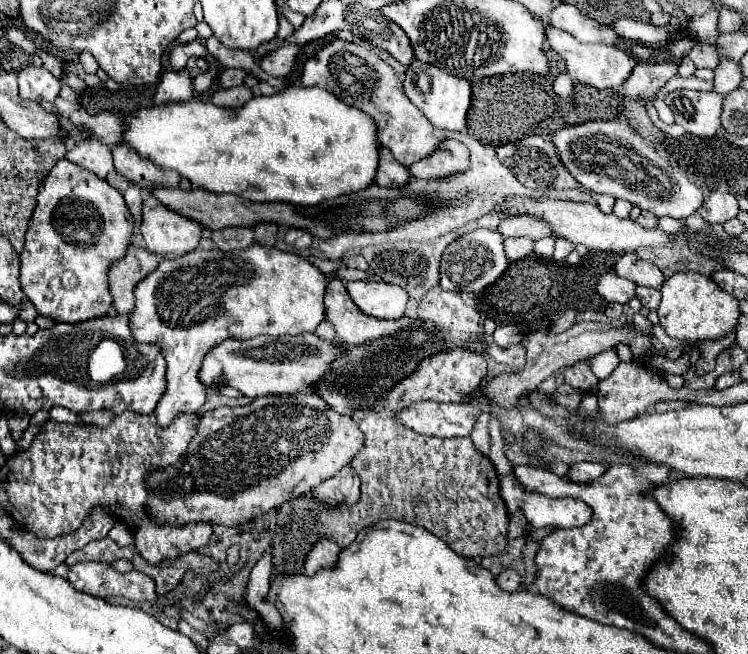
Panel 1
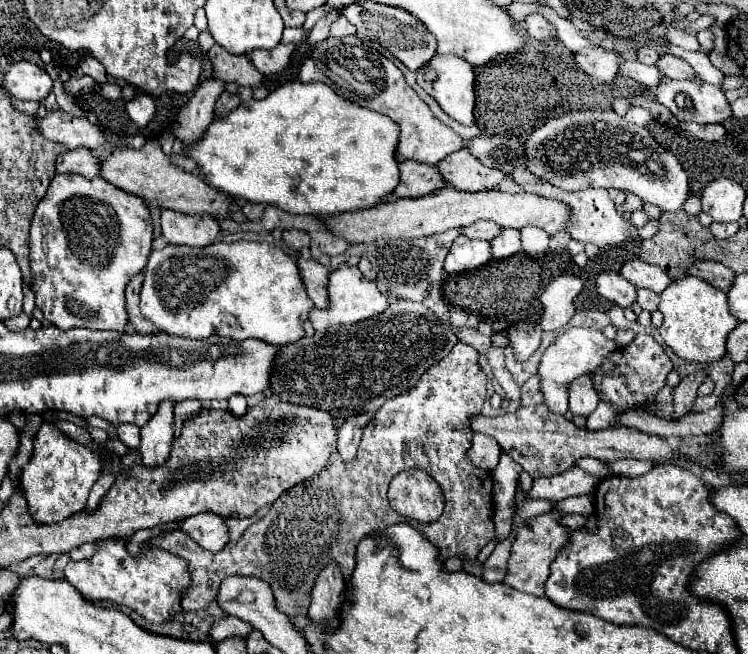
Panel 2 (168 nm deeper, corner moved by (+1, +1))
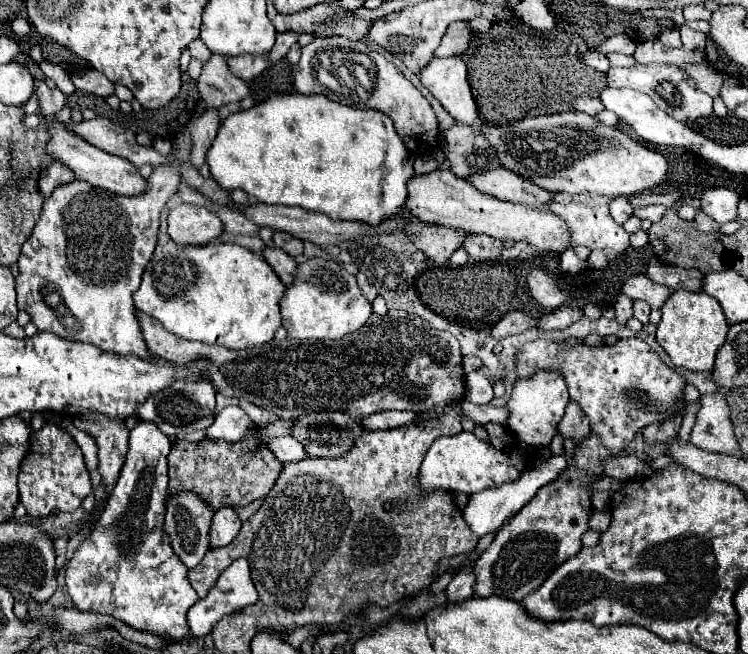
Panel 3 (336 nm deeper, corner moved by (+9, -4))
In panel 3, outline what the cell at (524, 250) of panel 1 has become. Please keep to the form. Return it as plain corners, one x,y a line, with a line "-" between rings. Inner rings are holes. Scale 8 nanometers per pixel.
470,234
464,238
462,248
466,248
472,260
498,260
502,256
502,240
486,236
486,234

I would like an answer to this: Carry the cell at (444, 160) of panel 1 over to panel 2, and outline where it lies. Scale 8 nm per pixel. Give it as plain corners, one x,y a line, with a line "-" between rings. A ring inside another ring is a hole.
466,147
442,159
438,163
438,171
442,179
458,191
494,189
502,179
506,179
506,175
498,169
490,169
478,163
478,159

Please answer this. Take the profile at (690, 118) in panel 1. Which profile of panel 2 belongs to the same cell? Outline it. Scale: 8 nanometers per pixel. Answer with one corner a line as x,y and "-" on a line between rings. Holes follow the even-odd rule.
666,79
656,87
656,97
680,121
708,125
724,123
730,117
730,105
718,85

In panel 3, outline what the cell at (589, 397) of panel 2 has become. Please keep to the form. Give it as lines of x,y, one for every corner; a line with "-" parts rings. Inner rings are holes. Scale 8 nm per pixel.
570,402
568,408
566,408
566,414
562,418
562,424
560,424
560,434
564,438
572,438
576,442
576,448
588,438
588,434
592,432
590,426
588,426
588,420
586,420
586,414
578,408
578,404

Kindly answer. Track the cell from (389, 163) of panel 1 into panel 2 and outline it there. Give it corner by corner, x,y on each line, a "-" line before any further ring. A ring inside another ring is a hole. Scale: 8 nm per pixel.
402,161
398,163
400,183
394,189
396,197
422,197
432,193
434,189
446,187
436,167
422,165
418,161

